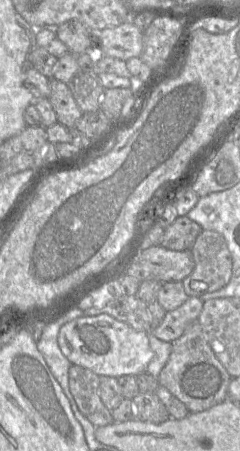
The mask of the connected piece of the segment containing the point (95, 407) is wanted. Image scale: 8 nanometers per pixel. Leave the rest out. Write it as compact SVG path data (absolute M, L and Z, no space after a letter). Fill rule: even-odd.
M72 364L69 368L70 391L80 412L95 426L114 422L111 411L98 393L100 376L90 369Z

